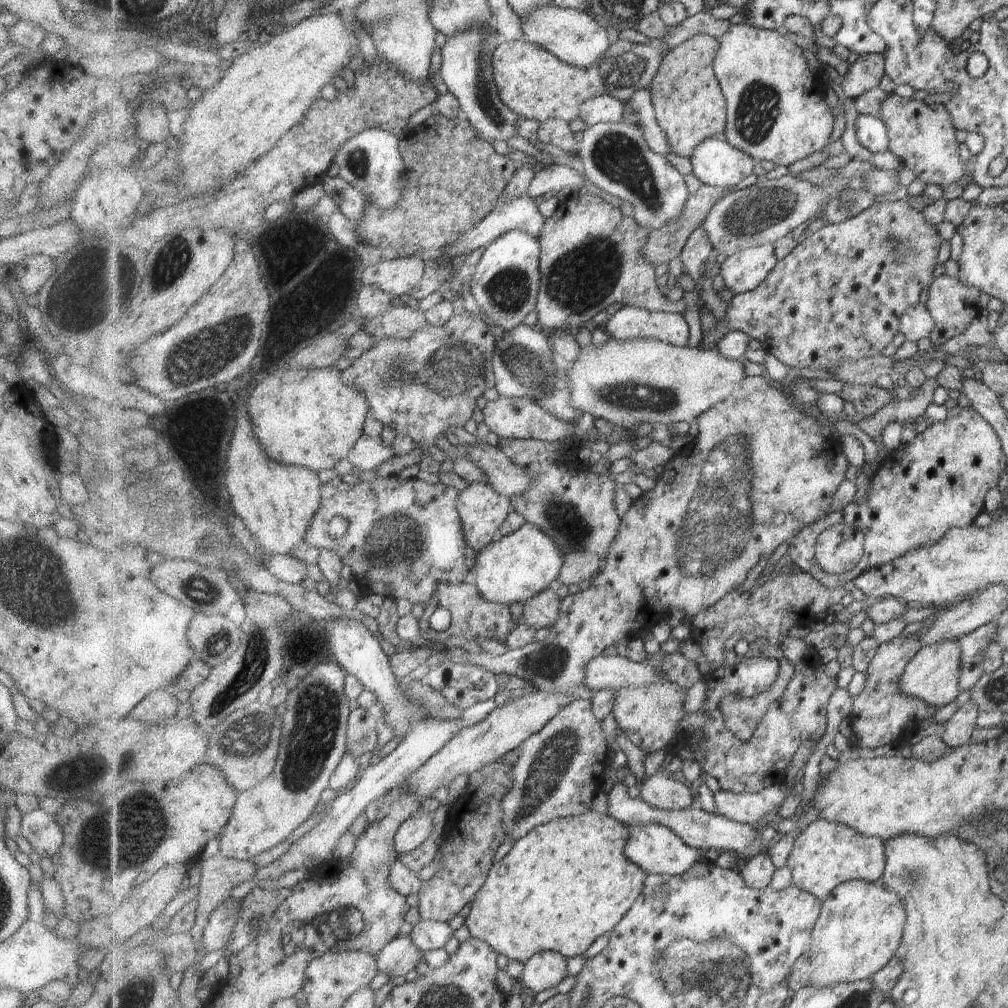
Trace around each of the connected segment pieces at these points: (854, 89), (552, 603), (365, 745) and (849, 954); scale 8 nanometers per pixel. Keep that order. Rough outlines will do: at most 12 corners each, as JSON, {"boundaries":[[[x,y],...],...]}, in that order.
{"boundaries":[[[883,53],[859,55],[840,87],[853,99],[877,88],[886,74]],[[549,588],[523,603],[536,629],[557,624],[562,600]],[[361,706],[350,712],[348,749],[355,760],[377,748],[378,721]],[[853,879],[822,901],[788,981],[871,979],[897,955],[906,909]]]}

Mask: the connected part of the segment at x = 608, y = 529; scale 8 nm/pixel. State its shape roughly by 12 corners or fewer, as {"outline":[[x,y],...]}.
{"outline":[[577,437],[499,438],[532,485],[512,508],[565,556],[555,586],[591,582],[622,526],[608,472]]}

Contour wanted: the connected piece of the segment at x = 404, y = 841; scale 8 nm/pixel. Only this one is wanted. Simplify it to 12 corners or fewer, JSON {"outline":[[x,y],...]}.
{"outline":[[421,809],[402,824],[394,840],[398,856],[419,848],[433,832]]}

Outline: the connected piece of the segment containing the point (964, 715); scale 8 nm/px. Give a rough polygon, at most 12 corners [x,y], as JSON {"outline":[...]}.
{"outline":[[971,699],[945,722],[943,742],[967,743],[979,710]]}

